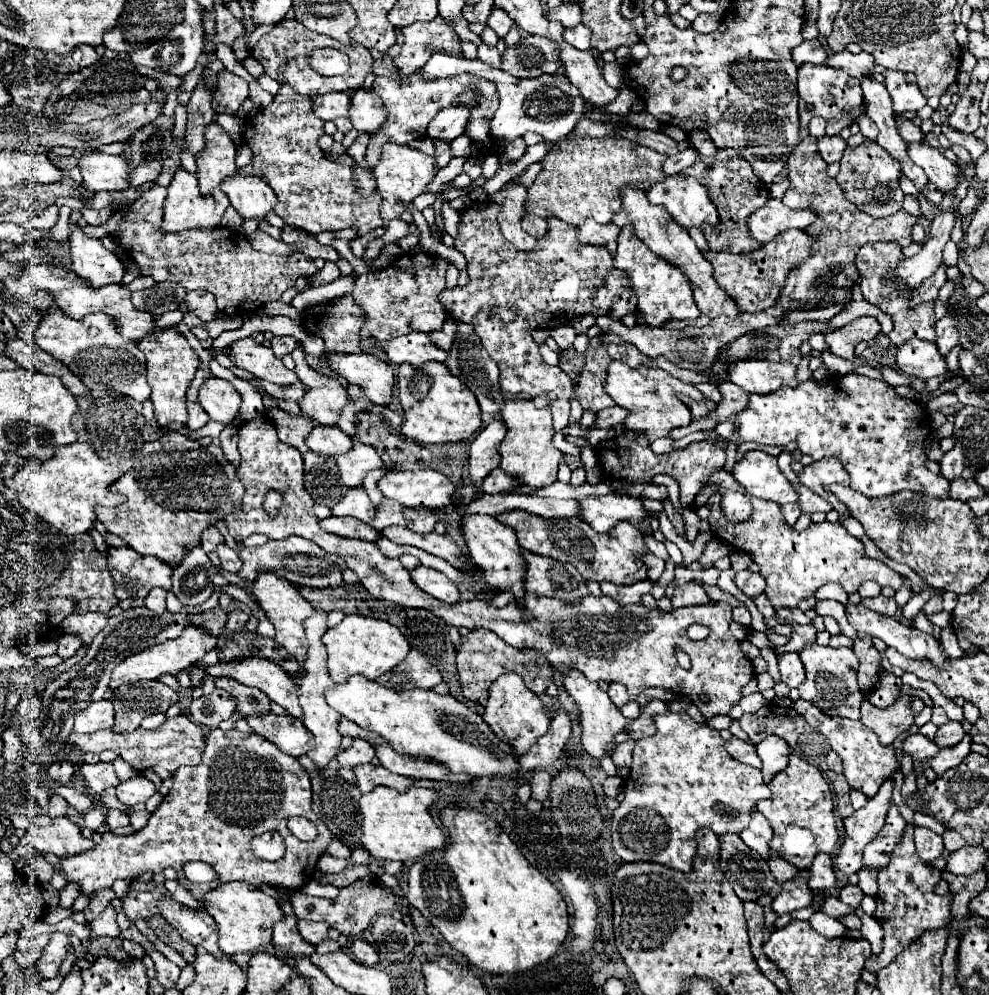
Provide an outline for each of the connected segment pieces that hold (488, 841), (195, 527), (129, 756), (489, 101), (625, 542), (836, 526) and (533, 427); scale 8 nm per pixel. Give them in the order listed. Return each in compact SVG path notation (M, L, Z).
M444 808L440 816L450 844L410 866L408 902L480 970L504 976L548 962L568 934L568 910L560 892L528 864L492 818L462 808Z
M168 432L156 442L144 444L140 450L142 458L134 464L134 468L114 482L114 490L126 496L126 504L116 508L96 508L98 520L106 526L108 532L118 534L128 546L132 546L142 556L156 556L170 566L178 566L188 550L200 546L200 534L206 526L224 520L234 508L234 494L244 494L244 486L236 476L236 468L228 464L228 460L206 446L200 446L196 440L182 436L180 432Z
M178 714L176 718L168 718L160 728L156 730L144 730L138 728L128 734L114 734L112 730L98 730L92 734L70 734L68 742L76 744L82 752L102 754L104 750L116 752L122 760L126 760L132 768L144 772L154 766L164 766L168 772L176 772L180 766L198 766L202 762L202 752L206 746L206 738L202 728L192 722L186 714Z
M416 74L402 78L402 80L376 76L372 90L382 98L382 102L388 110L388 122L370 136L370 144L364 154L370 168L374 168L378 164L378 158L382 158L384 142L408 144L412 140L424 138L428 122L436 116L436 112L440 108L450 106L450 104L468 104L472 108L472 112L470 112L470 120L466 124L466 134L472 140L482 140L484 146L488 148L488 154L498 152L498 146L490 138L490 118L494 116L494 112L498 108L498 92L496 92L496 86L486 78L478 78L472 74L460 74L460 76L452 76L452 78L440 78L434 82L426 82L426 80L420 80Z
M512 510L498 514L498 520L510 528L514 528L518 536L520 548L554 558L558 562L568 562L572 564L584 580L594 580L594 582L612 582L616 586L630 586L636 582L646 580L646 564L644 556L648 552L644 544L644 534L632 526L630 522L618 522L610 532L596 532L592 530L584 520L580 518L542 518L528 514L524 510Z
M714 494L708 502L710 506L710 526L714 534L732 544L738 550L744 550L752 556L752 560L760 566L762 576L766 578L766 596L774 608L796 608L800 600L814 596L816 590L828 582L840 584L846 594L858 592L858 586L866 580L878 582L882 588L890 586L900 590L904 576L890 570L882 560L868 558L864 552L864 544L854 538L840 522L820 522L810 524L804 532L796 532L788 526L780 514L780 506L774 502L766 502L746 494L752 504L752 516L746 522L730 522L722 514L722 494Z
M506 396L504 400L506 400L506 406L502 408L500 416L502 416L502 420L506 420L508 434L506 434L504 442L498 448L498 452L502 456L500 468L506 474L514 476L520 486L546 488L546 486L554 484L556 482L558 464L562 462L564 454L560 450L556 450L552 446L552 442L550 442L552 436L554 436L550 408L540 408L538 410L532 402L516 400L514 396Z

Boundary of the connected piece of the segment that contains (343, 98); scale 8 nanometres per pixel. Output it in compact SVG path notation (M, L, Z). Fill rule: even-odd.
M324 94L314 98L314 112L322 120L336 120L340 116L348 116L350 112L350 94Z

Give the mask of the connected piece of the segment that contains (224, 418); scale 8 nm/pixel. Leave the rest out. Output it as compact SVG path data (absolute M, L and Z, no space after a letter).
M208 378L200 388L200 404L208 416L216 422L228 424L238 416L242 396L232 388L230 382L222 378Z

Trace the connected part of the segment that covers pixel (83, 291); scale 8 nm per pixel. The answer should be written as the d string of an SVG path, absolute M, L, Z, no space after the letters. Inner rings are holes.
M30 264L28 268L22 270L20 278L18 280L12 280L12 278L6 278L6 286L12 294L16 294L18 298L26 300L30 298L32 292L36 290L48 290L52 292L54 300L56 300L56 306L60 310L64 310L64 314L80 320L84 318L86 314L90 312L104 312L104 314L110 314L114 316L118 322L120 322L120 332L124 338L128 340L142 340L142 338L148 338L150 334L156 334L158 330L164 330L164 328L158 328L156 326L156 318L152 314L146 314L146 312L140 312L132 306L130 302L130 290L124 288L124 286L102 286L102 288L92 288L86 280L78 278L74 272L70 270L62 270L58 266L52 266L52 264Z

